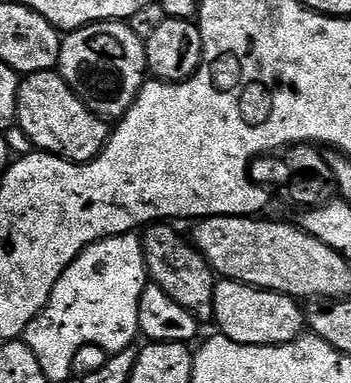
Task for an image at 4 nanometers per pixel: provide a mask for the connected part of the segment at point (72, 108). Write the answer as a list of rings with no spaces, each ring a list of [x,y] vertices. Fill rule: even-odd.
[[[57,71],[22,76],[18,85],[17,127],[31,140],[35,149],[50,152],[74,164],[89,164],[99,156],[110,139],[111,125],[86,109],[84,101],[66,84]]]

